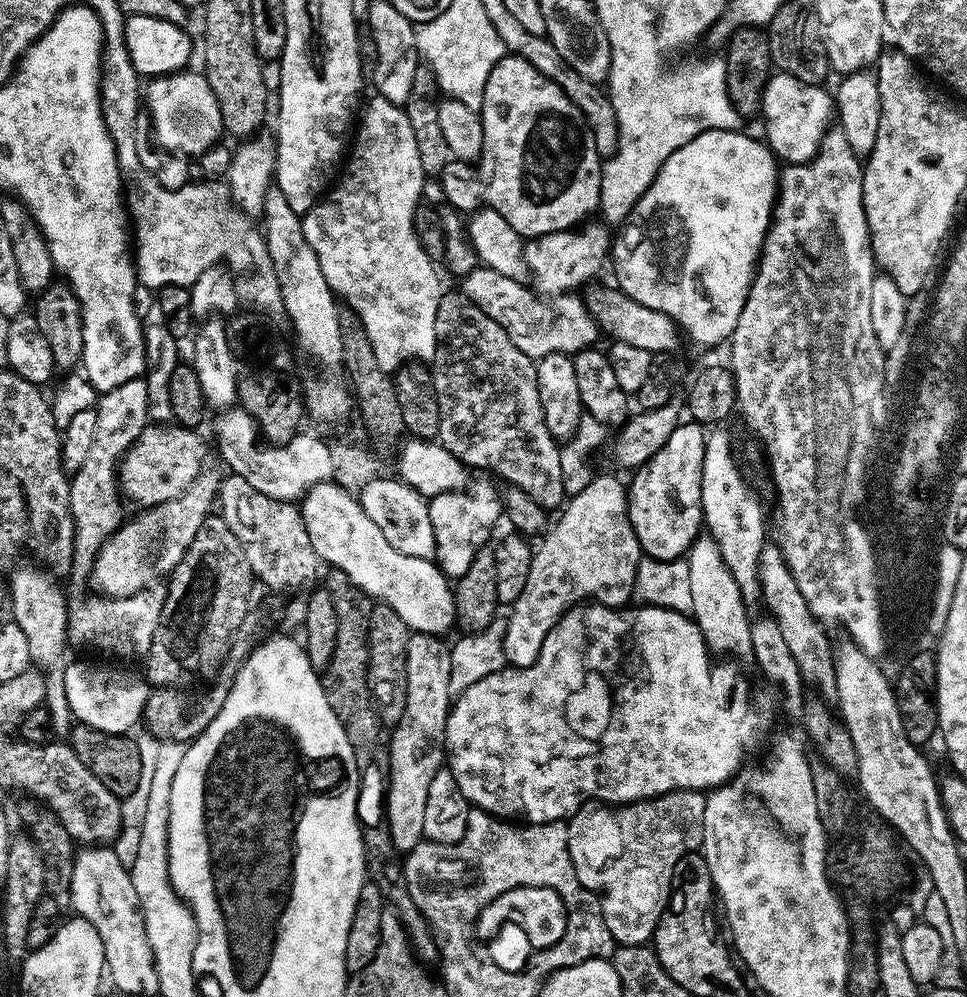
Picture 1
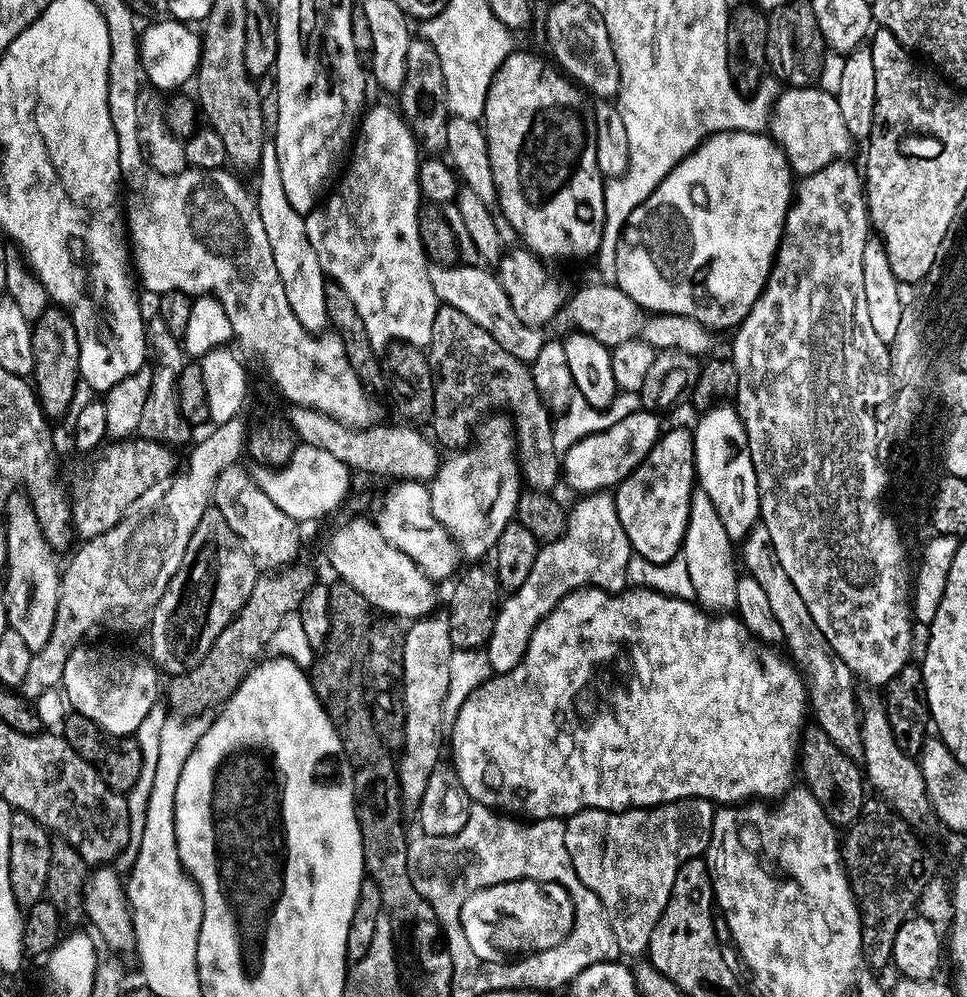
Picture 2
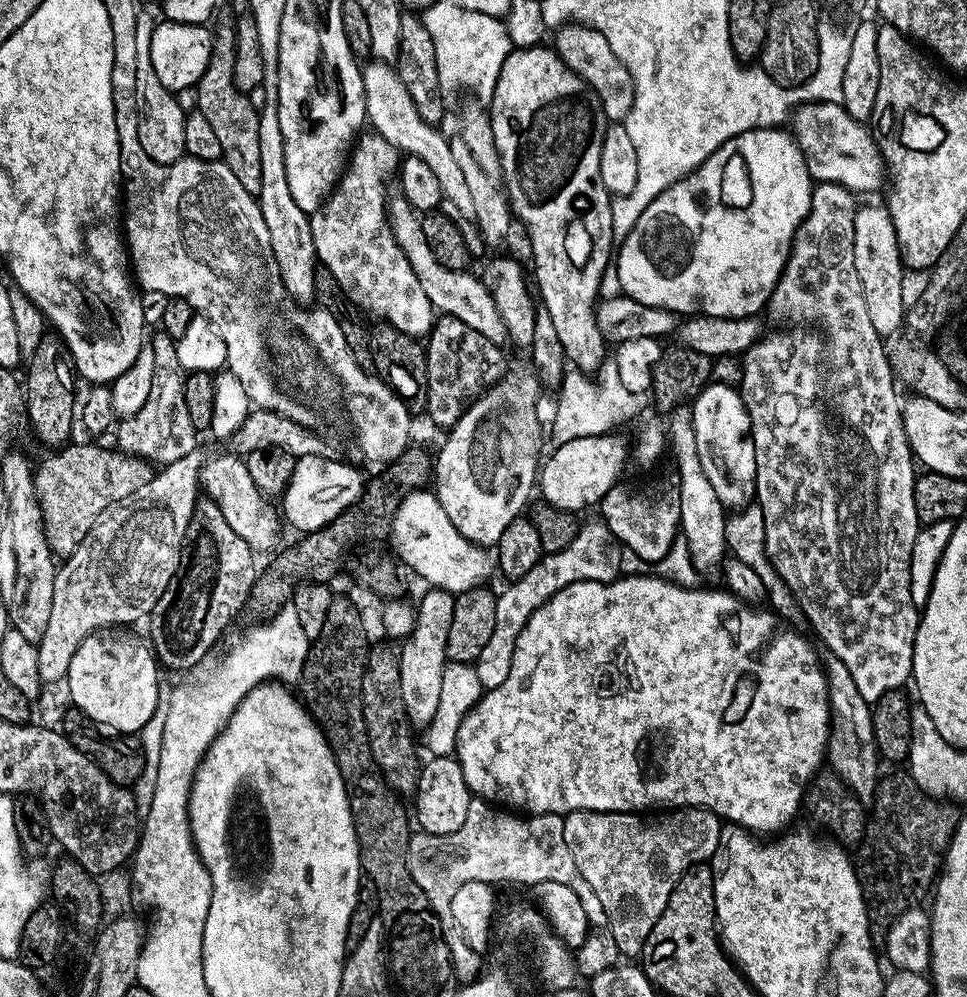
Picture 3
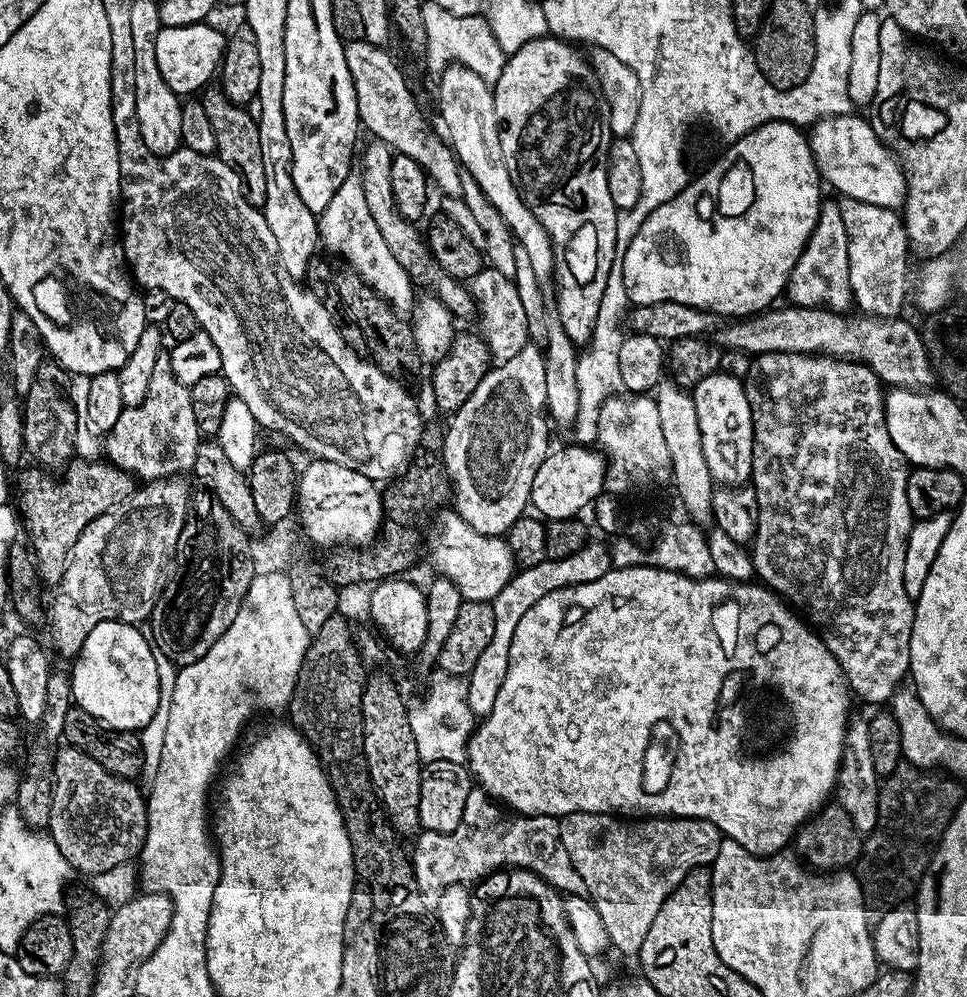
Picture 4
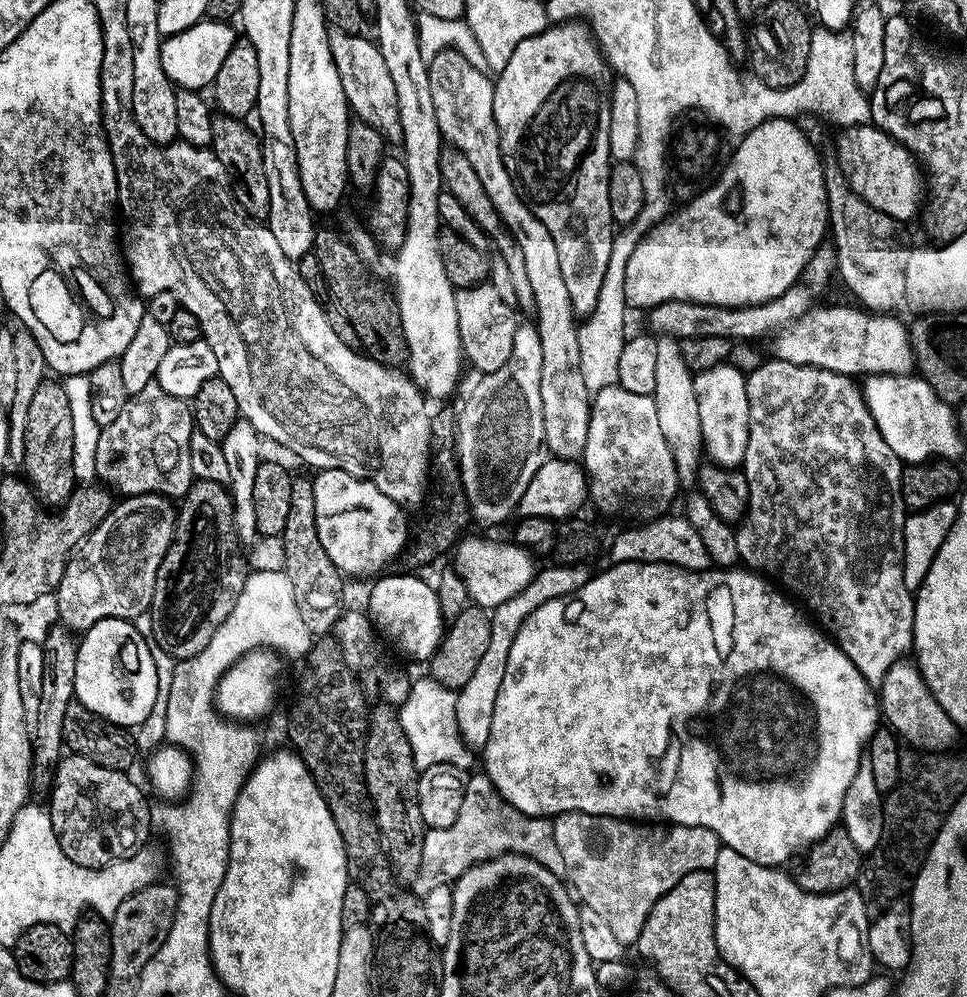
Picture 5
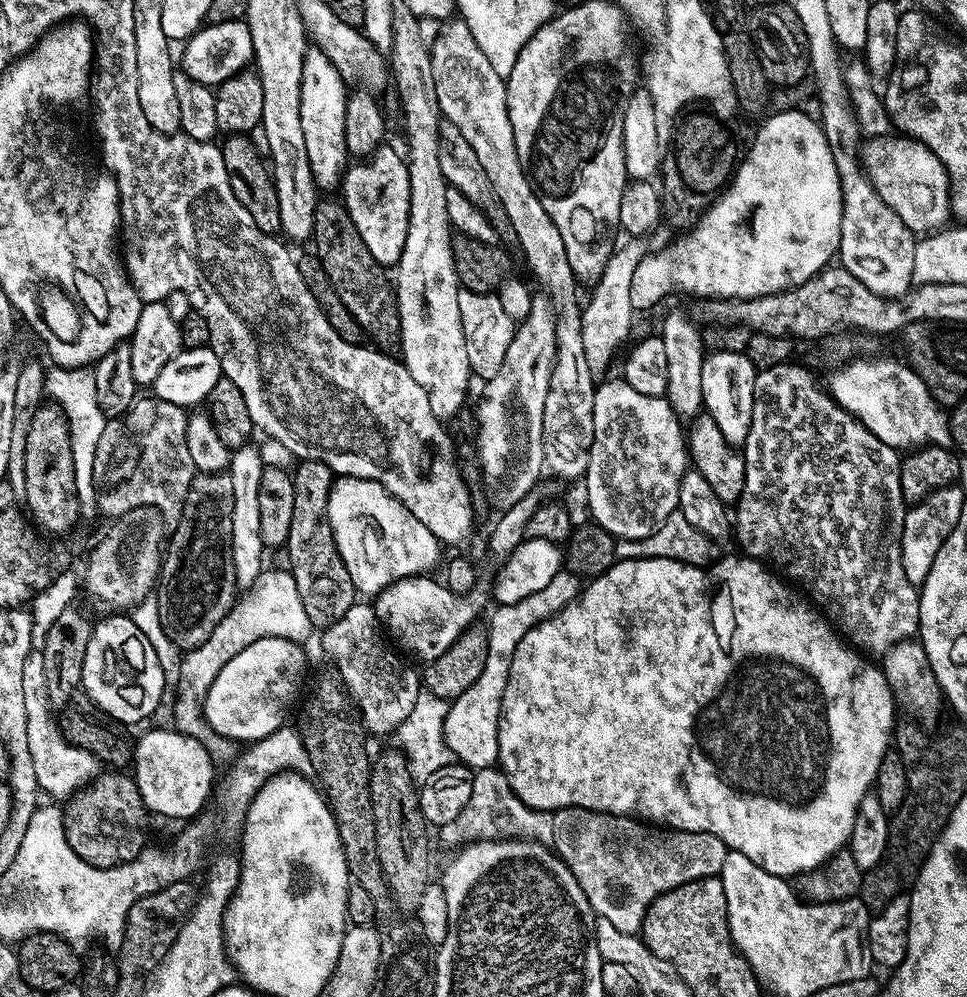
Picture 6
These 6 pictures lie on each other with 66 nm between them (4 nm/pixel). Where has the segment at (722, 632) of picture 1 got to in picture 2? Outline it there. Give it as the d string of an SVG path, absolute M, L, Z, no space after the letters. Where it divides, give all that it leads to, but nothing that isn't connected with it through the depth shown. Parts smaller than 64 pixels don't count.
M699 490L692 493L682 559L694 585L695 603L709 614L731 613L738 598L738 556L734 551L734 541L728 537L722 520L718 518L718 510L714 510L714 502Z

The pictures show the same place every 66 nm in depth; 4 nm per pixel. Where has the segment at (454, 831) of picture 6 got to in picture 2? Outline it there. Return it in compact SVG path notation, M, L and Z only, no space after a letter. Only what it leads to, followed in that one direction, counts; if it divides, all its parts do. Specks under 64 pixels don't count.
M472 802L468 806L466 826L462 826L462 830L458 830L458 834L453 836L413 835L408 841L408 853L406 854L410 882L414 882L414 890L418 890L418 894L423 900L430 902L430 906L440 923L445 945L467 944L463 928L460 925L462 904L468 895L498 883L508 883L522 879L560 883L569 892L572 900L580 900L580 912L584 912L584 908L588 908L588 904L592 904L592 896L588 896L591 890L581 882L574 870L572 859L566 850L564 826L565 821L560 818L525 822L523 819L501 814L499 811L489 808L487 804Z

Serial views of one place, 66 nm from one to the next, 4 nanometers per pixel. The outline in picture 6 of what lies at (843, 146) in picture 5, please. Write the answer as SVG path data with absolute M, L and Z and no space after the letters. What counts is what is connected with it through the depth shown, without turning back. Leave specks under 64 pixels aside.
M903 134L871 137L860 149L860 163L878 198L906 222L914 234L931 234L950 220L948 175L942 162L924 144Z

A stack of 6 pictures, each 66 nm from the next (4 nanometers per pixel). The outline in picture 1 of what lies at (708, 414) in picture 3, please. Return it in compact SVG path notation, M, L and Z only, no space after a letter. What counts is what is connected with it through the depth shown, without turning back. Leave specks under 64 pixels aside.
M712 430L707 433L704 442L704 461L702 462L702 510L704 511L703 527L706 529L707 535L712 537L712 540L718 546L718 550L722 550L722 558L726 562L726 566L730 566L730 574L734 574L734 582L738 582L738 590L742 590L745 601L753 602L752 600L759 601L761 599L760 590L760 555L764 549L766 543L766 537L764 537L764 508L760 505L759 500L755 494L752 493L750 485L744 481L744 476L740 473L740 468L736 465L736 456L732 453L732 440L724 432L714 432L718 430Z

